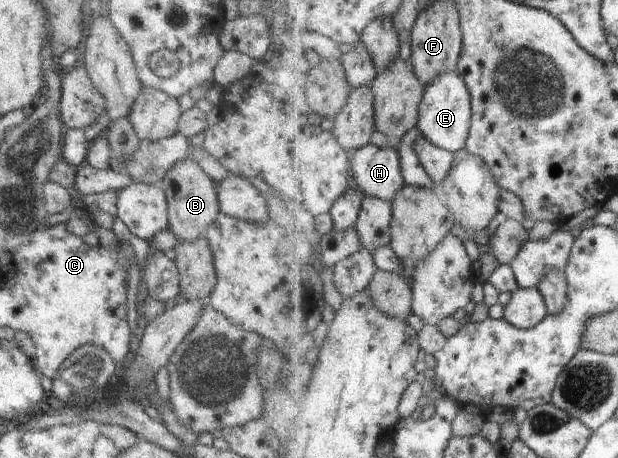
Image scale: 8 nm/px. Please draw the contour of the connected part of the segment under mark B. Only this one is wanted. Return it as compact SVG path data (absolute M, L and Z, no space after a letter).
M192 157L178 162L166 174L165 178L158 180L153 185L165 195L168 229L180 243L193 242L201 237L206 238L209 227L221 213L215 185L216 183L209 178Z

